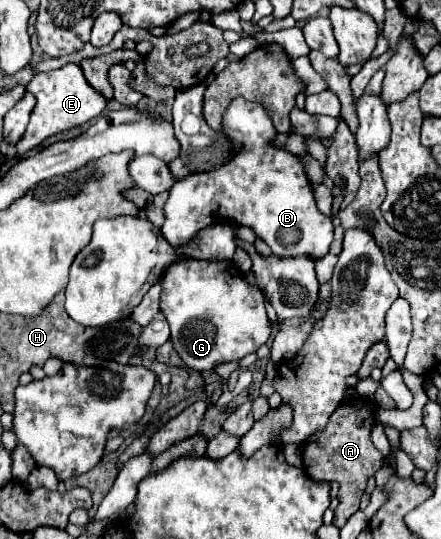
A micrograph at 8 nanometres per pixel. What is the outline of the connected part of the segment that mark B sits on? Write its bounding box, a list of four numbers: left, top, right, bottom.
[161,97,333,259]

